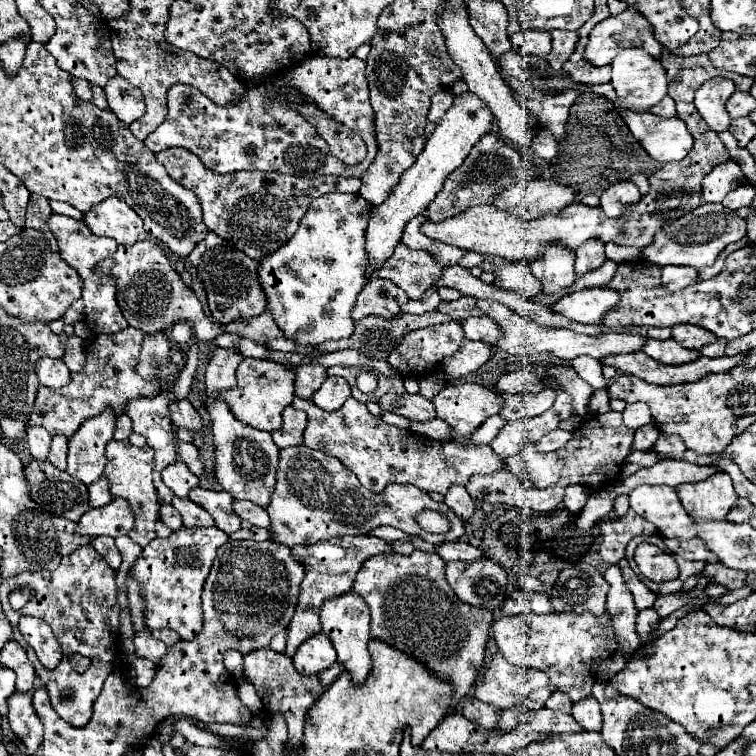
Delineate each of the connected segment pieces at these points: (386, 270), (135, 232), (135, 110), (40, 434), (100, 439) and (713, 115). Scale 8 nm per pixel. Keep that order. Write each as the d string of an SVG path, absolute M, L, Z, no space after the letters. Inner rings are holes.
M398 242L394 254L376 268L376 276L392 280L400 286L410 300L422 298L422 294L442 278L444 268L428 250L412 250Z
M106 198L84 214L84 222L98 236L114 238L118 244L134 244L148 238L142 218L120 198Z
M120 76L112 78L112 82L108 82L108 86L104 86L104 92L108 98L110 110L122 122L130 124L144 114L144 96L140 94L140 90L130 86L124 78L120 78Z
M32 426L26 430L26 442L28 442L28 450L30 456L36 460L46 460L48 450L50 450L50 434L48 430L44 430L42 426Z
M106 406L94 418L88 418L80 424L80 428L68 438L68 468L66 472L86 484L96 482L106 464L104 448L114 436L116 426L116 410Z
M712 78L704 82L694 98L694 104L704 118L704 122L714 130L714 132L724 132L728 130L732 118L726 110L726 100L734 92L734 82L726 78Z

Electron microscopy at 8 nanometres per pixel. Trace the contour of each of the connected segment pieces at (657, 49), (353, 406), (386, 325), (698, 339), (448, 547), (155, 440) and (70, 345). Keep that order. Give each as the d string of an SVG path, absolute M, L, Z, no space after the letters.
M628 6L622 14L616 14L616 16L610 16L602 22L598 22L592 32L588 34L588 46L586 46L586 58L596 64L596 66L604 66L604 64L610 64L618 50L624 50L624 48L644 48L648 54L652 54L654 58L660 58L660 52L662 52L662 44L656 40L654 36L654 28L650 26L650 22L638 14L636 6Z
M294 398L292 406L308 414L304 444L336 456L358 476L360 484L372 492L382 492L390 482L406 482L424 492L446 494L452 484L464 486L472 474L490 474L504 466L490 446L464 448L454 442L438 442L422 434L390 426L380 416L370 414L364 402L354 398L348 398L338 412L326 412L312 400L302 398Z
M432 312L432 314L422 314L422 316L414 316L414 314L400 314L400 318L394 318L394 320L384 320L384 318L378 318L378 316L368 316L368 318L362 318L354 324L354 334L350 338L344 338L340 342L324 342L318 346L320 352L328 354L328 352L336 352L336 350L358 350L362 352L364 356L368 358L378 358L378 360L386 360L388 354L402 344L404 336L416 328L424 328L424 326L430 326L430 324L440 324L440 322L448 322L452 320L448 314L440 314L440 312Z
M688 324L688 326L674 326L672 328L672 338L680 346L690 348L690 350L700 350L702 346L718 340L714 334L708 334L708 330L698 328L698 326L692 326L692 324Z
M456 540L456 542L438 544L436 546L436 554L440 558L444 558L446 562L448 560L470 560L472 562L472 560L476 560L476 558L482 556L482 550L476 548L476 546L472 546L472 544L468 544L468 542Z
M158 394L158 396L140 396L140 398L132 398L128 400L126 406L126 414L132 418L132 428L134 432L142 434L148 440L148 446L152 446L156 450L156 458L154 458L154 470L152 470L152 480L154 480L154 488L158 494L158 502L160 504L168 504L172 500L172 490L166 488L166 484L162 482L162 470L166 466L170 466L172 462L178 460L178 452L176 452L176 440L174 440L174 424L168 418L168 402L172 396L168 394Z
M70 336L66 340L66 354L64 362L70 368L70 372L82 372L86 366L86 354L84 354L84 340L78 336Z

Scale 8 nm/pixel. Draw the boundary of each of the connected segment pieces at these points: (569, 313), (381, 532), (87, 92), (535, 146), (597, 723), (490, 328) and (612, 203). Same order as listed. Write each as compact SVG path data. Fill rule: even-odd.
M598 286L566 294L558 302L554 302L552 308L558 314L564 314L566 318L580 324L602 324L604 314L618 302L620 294L616 290L610 290L608 286Z
M378 526L378 528L370 530L370 534L382 538L386 542L392 542L392 540L408 540L408 534L406 532L402 532L398 528L390 528L390 526Z
M74 78L74 90L76 90L76 96L80 100L92 100L92 84L88 80L78 80Z
M540 130L536 140L532 140L530 150L542 160L552 160L556 156L556 152L558 152L558 144L552 138L552 134L548 134L548 130Z
M594 696L582 698L580 702L574 702L572 716L584 730L602 730L602 716L600 716L600 706Z
M490 316L468 318L468 320L462 322L462 328L464 328L464 334L466 334L468 340L492 342L492 346L496 346L496 342L502 336L500 326Z
M618 180L612 186L608 186L600 196L600 208L606 216L618 218L624 214L624 204L634 204L640 200L640 192L634 182L630 180Z

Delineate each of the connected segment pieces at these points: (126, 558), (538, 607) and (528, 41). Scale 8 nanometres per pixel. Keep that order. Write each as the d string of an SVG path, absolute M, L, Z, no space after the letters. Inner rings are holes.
M124 536L116 538L116 546L118 546L120 554L122 554L122 566L120 568L126 572L128 566L132 566L132 562L142 554L142 548L136 542L126 542Z
M530 592L530 604L532 604L532 612L536 612L536 614L552 612L552 604L550 604L550 600L548 600L548 598L542 598L540 594Z
M518 30L512 34L512 44L516 52L520 54L532 54L532 56L548 56L550 54L550 42L552 36L548 30Z

